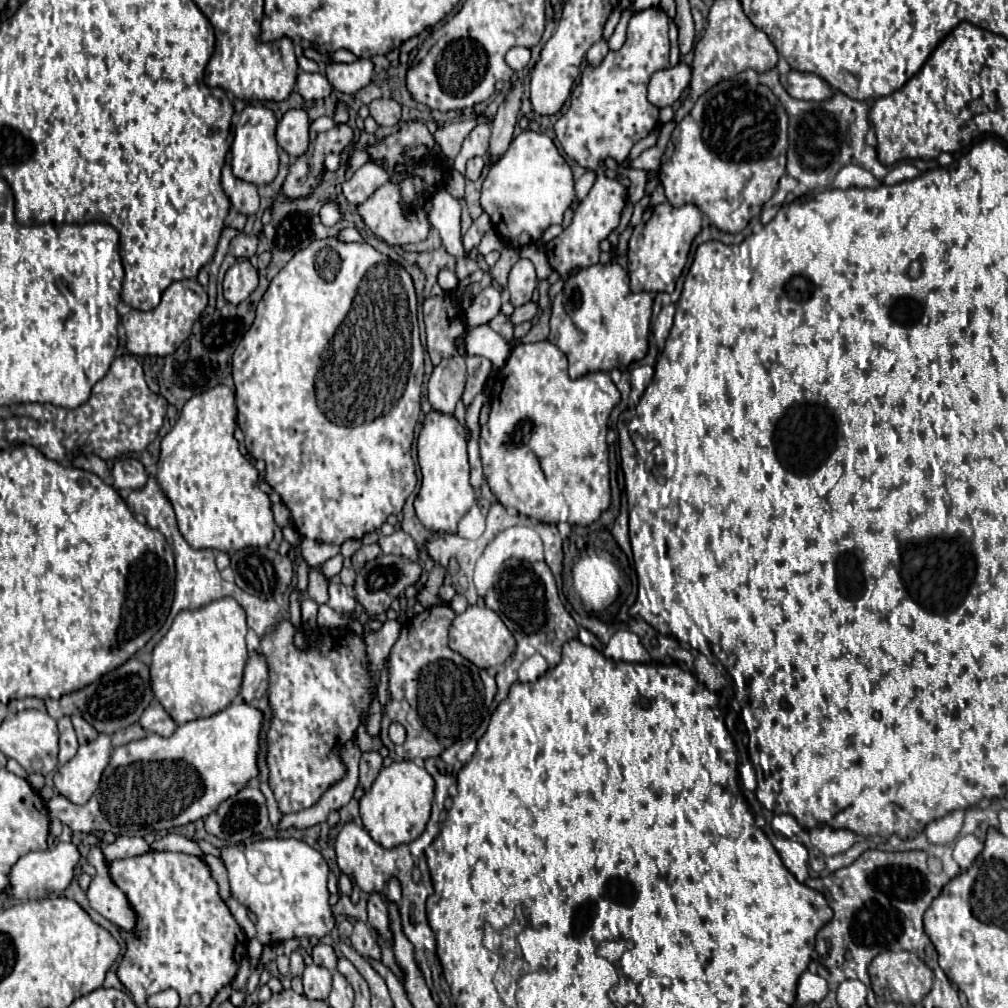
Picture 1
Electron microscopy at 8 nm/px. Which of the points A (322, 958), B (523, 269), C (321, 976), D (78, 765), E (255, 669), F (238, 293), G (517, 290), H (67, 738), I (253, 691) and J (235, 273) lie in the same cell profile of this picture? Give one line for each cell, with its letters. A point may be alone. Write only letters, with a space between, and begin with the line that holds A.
A
B G
C
D
E I
F J
H

